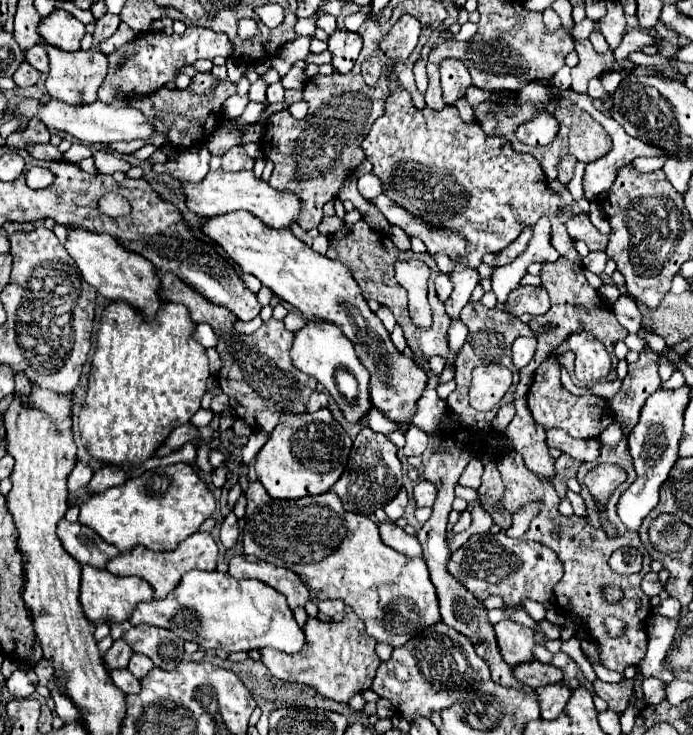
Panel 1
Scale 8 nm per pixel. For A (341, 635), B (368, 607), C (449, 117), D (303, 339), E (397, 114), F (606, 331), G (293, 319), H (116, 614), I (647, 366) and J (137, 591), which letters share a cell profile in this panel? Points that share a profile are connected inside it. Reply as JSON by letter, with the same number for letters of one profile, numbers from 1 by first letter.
{"A":1,"B":2,"C":3,"D":4,"E":3,"F":5,"G":6,"H":7,"I":8,"J":7}

